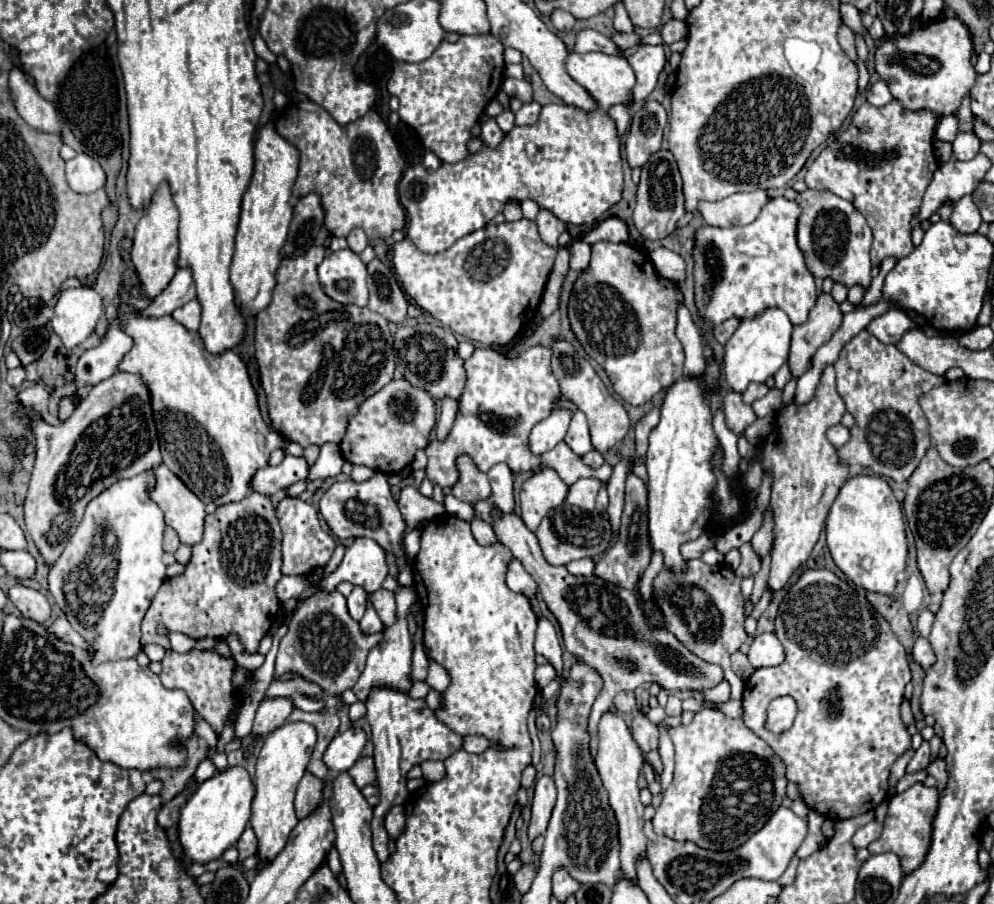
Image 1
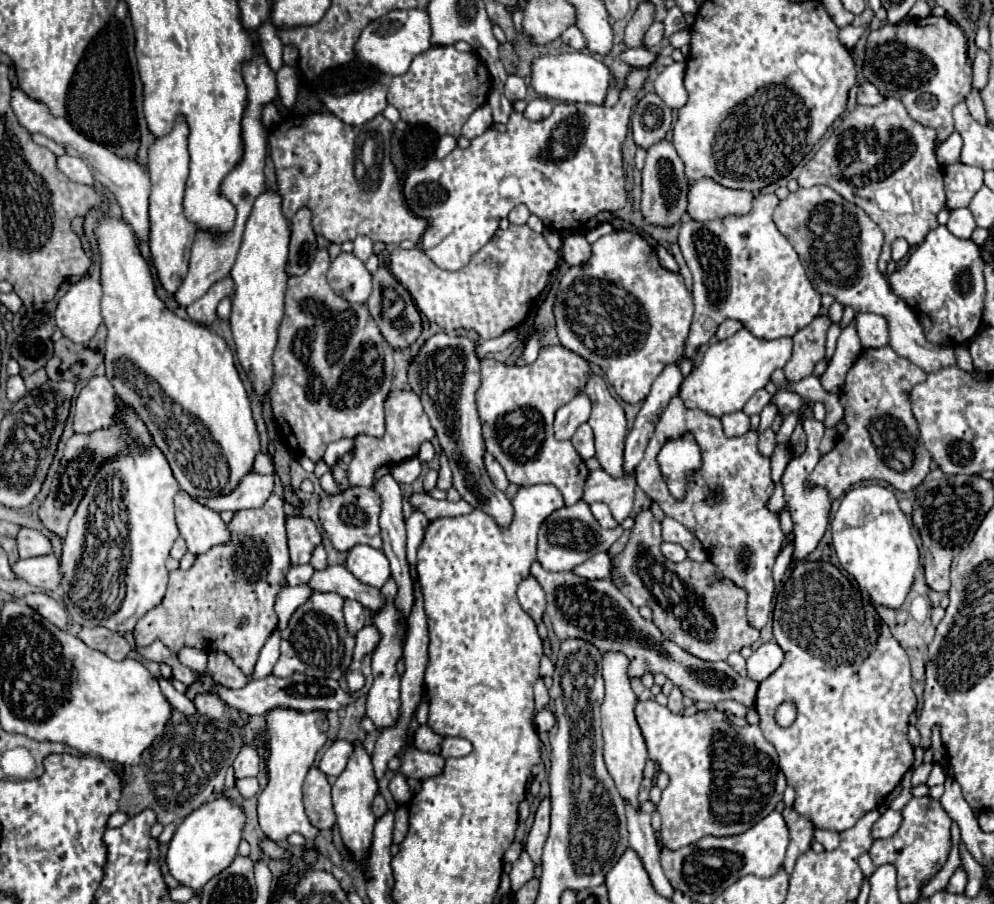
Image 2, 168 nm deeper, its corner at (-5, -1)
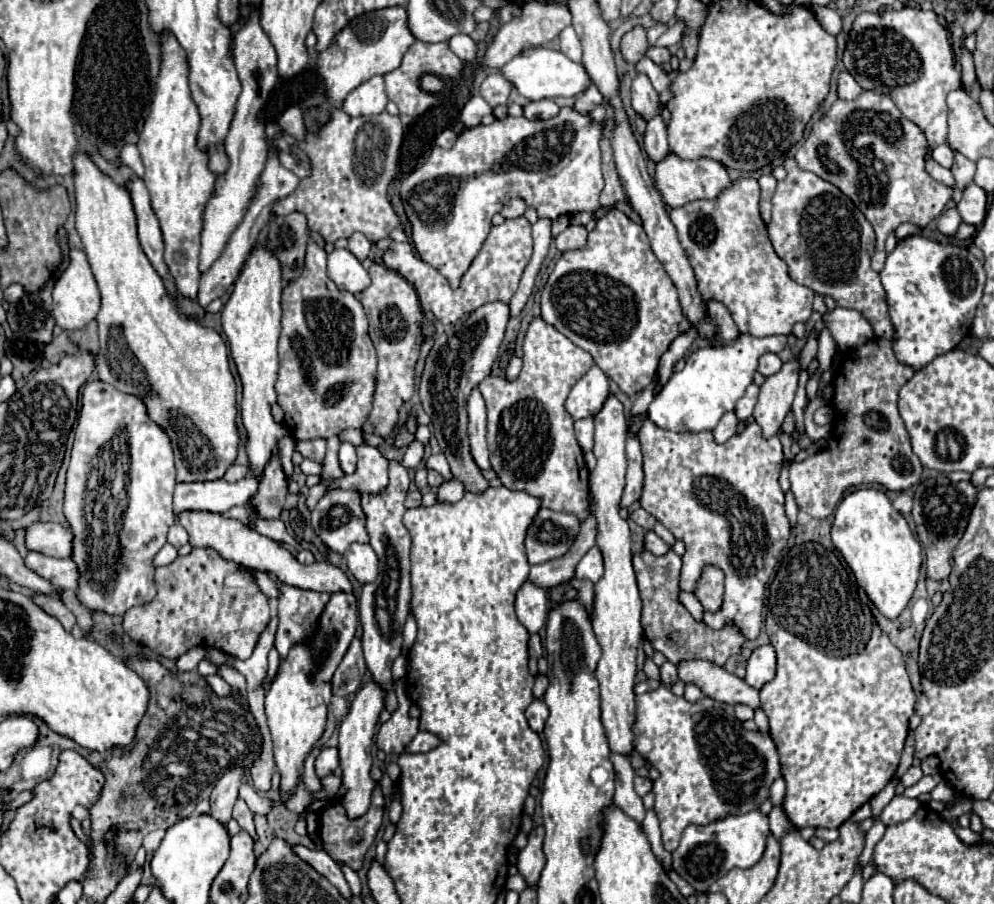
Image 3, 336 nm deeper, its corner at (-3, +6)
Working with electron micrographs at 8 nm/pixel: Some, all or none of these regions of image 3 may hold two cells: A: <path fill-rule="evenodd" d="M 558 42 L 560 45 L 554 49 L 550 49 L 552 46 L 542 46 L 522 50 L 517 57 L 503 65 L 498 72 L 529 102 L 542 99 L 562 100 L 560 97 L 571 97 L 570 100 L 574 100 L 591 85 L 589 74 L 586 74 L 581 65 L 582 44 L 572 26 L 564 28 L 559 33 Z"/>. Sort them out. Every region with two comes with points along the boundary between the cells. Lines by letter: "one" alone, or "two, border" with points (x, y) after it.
A: two, border (556, 48), (572, 60), (580, 63)

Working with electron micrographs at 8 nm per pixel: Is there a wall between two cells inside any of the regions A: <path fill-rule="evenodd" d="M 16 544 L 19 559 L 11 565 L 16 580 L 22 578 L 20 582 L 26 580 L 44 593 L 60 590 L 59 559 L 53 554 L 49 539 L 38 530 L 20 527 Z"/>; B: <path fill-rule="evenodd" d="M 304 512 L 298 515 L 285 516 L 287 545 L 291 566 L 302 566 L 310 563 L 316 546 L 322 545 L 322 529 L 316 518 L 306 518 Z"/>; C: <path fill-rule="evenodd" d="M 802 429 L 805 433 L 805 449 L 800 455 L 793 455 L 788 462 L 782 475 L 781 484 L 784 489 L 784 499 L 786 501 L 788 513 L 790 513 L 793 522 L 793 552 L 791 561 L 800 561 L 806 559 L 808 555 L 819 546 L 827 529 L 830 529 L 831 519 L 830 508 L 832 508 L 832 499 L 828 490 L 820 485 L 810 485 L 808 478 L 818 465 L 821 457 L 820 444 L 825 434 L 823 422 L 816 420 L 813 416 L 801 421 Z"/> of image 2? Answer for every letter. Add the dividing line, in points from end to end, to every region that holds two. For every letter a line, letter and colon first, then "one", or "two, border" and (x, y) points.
A: two, border (52, 553), (35, 555), (19, 558)
B: one
C: one

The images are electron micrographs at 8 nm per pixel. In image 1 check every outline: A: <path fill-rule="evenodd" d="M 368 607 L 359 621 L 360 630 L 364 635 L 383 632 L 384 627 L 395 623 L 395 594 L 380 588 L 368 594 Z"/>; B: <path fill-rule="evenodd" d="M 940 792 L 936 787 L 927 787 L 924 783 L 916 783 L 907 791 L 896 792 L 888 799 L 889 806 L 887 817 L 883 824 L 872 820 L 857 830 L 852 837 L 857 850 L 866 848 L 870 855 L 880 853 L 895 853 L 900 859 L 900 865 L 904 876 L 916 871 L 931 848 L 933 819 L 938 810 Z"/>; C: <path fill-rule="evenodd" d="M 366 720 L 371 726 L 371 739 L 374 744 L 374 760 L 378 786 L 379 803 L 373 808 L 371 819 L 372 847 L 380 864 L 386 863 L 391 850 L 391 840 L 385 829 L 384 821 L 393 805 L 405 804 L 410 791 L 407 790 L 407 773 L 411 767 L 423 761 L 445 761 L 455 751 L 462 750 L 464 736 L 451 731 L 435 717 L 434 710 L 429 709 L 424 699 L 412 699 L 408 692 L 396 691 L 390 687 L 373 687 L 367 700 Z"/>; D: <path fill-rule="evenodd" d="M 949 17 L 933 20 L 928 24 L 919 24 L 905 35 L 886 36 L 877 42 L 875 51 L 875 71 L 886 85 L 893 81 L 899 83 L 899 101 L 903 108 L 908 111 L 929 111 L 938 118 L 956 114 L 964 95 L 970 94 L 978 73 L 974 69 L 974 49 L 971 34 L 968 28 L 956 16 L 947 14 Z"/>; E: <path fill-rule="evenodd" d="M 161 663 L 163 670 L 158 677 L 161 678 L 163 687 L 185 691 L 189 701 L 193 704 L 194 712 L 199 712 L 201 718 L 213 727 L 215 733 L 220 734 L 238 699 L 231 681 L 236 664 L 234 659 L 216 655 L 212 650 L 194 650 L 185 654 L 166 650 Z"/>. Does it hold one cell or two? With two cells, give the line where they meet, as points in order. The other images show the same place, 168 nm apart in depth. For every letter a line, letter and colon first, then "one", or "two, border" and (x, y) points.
A: two, border (369, 602), (376, 614), (384, 626)
B: two, border (883, 824), (880, 834), (865, 847)
C: one
D: one
E: one

